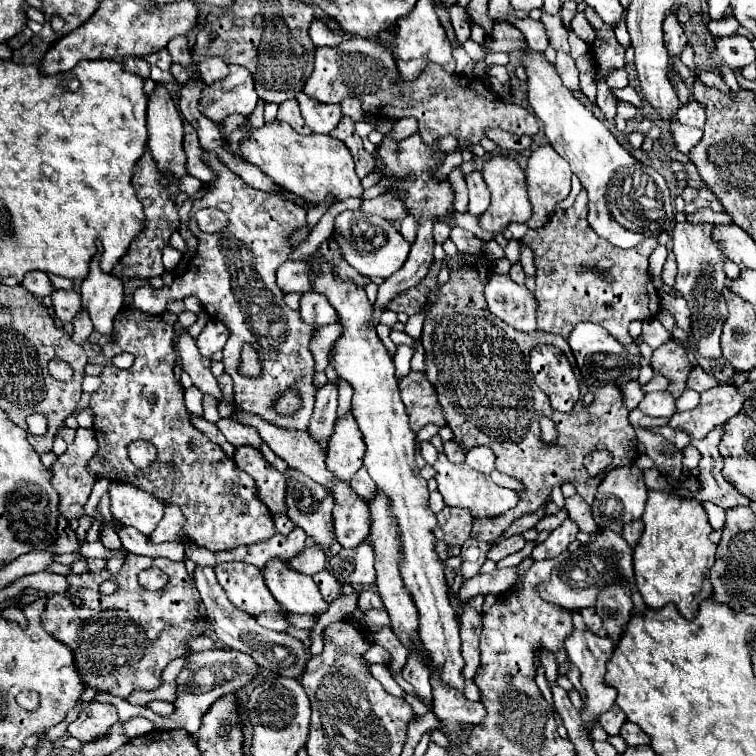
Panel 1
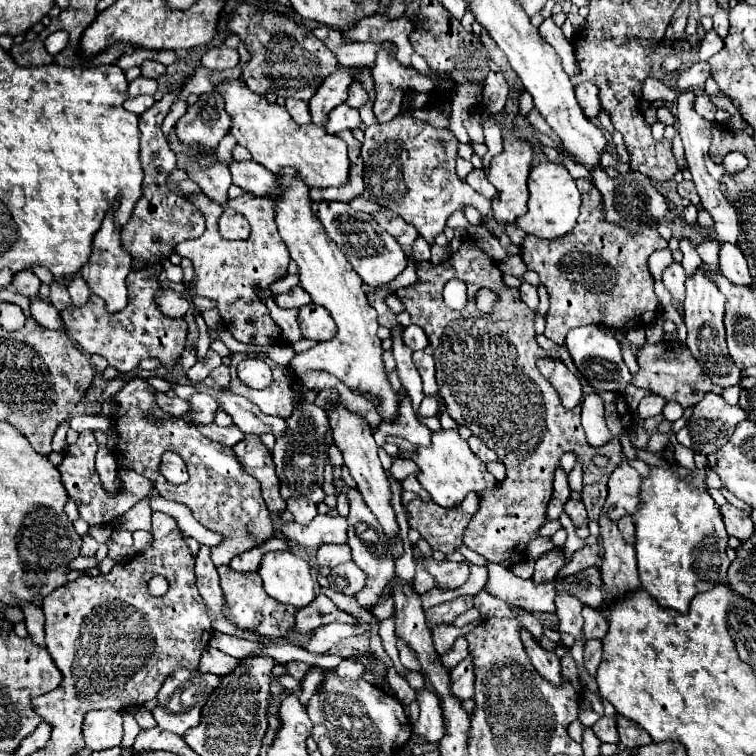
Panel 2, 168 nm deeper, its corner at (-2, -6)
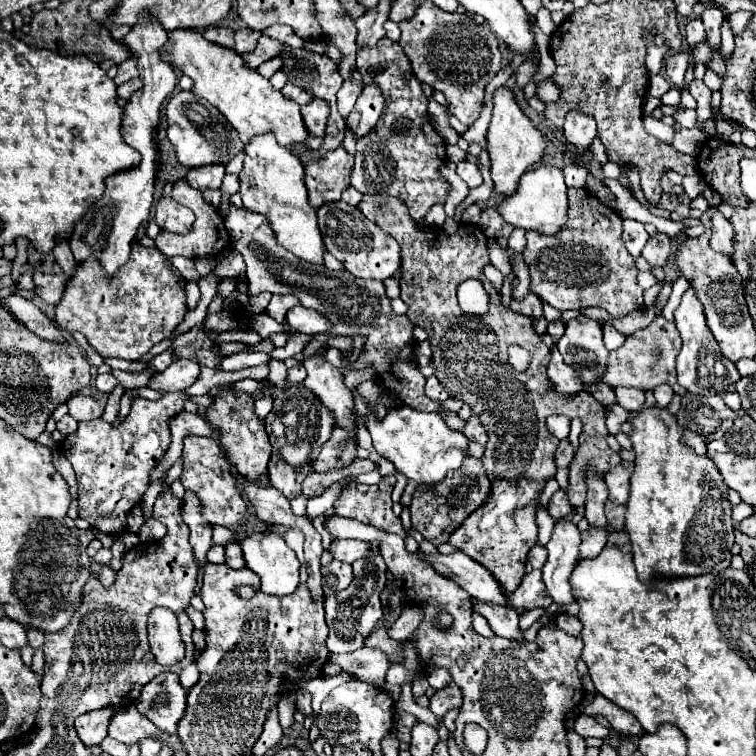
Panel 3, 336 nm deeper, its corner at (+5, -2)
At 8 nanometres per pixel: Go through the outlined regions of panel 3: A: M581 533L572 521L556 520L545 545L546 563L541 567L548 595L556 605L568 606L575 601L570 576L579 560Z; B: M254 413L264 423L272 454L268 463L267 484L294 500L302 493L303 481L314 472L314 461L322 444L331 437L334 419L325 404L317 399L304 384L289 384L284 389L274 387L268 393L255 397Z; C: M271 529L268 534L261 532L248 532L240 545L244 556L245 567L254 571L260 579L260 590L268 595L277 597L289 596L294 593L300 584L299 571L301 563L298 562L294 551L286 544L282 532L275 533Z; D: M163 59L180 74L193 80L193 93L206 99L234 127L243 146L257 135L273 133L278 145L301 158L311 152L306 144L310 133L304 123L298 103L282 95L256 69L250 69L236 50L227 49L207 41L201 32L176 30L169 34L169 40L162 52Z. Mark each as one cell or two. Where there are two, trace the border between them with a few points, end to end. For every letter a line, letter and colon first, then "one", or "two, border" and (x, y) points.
A: one
B: two, border (268, 393), (272, 400), (272, 405), (262, 421)
C: one
D: one

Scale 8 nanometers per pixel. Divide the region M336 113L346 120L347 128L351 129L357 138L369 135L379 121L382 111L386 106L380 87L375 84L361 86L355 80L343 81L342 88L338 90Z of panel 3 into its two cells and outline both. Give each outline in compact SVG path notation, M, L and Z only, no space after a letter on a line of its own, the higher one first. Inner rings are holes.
M355 80L343 81L342 88L338 90L337 110L336 113L341 115L344 120L347 120L352 108L356 104L358 97L363 89L363 86L357 84Z
M375 84L363 86L352 112L347 117L347 128L351 129L357 138L369 135L376 127L385 106L380 87Z

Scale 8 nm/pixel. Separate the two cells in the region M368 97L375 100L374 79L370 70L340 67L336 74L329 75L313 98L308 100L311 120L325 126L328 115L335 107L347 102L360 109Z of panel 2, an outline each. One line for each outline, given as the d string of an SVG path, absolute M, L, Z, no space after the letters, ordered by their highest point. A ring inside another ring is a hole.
M340 67L340 71L329 75L319 87L317 94L308 100L313 123L320 126L327 124L329 112L346 102L349 85L353 82L354 76L361 80L368 96L375 100L374 79L370 70Z
M354 76L353 82L350 82L348 96L346 102L350 107L356 107L360 109L368 99L368 93L364 89L364 84L361 84L361 80Z

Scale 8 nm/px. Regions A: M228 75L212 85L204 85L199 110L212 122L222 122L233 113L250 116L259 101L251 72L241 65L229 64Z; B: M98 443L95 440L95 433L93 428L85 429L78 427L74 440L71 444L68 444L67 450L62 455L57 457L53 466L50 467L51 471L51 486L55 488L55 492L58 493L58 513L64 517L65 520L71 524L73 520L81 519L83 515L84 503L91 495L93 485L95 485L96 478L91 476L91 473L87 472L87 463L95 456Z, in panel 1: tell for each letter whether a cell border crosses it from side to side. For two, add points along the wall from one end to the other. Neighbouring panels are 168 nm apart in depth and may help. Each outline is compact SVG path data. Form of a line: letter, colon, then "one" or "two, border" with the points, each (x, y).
A: one
B: one

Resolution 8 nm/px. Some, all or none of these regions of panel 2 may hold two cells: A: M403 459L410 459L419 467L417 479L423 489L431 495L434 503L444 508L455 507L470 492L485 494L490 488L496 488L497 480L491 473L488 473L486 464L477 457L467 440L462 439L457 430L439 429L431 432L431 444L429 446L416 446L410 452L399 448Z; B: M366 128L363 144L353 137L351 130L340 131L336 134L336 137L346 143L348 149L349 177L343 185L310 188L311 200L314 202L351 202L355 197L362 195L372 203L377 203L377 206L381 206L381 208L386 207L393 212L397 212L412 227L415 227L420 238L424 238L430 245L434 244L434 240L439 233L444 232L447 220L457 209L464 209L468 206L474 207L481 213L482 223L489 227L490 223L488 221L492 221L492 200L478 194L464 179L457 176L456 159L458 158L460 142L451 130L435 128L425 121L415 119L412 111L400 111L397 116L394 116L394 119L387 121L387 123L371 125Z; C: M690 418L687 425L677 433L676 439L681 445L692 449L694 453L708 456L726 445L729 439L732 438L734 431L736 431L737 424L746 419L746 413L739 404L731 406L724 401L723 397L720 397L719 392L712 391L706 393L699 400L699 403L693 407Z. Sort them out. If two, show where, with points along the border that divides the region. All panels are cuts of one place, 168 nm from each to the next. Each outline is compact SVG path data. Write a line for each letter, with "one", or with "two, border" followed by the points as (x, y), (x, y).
A: one
B: two, border (362, 144), (360, 147), (360, 155), (363, 162), (362, 194)
C: one

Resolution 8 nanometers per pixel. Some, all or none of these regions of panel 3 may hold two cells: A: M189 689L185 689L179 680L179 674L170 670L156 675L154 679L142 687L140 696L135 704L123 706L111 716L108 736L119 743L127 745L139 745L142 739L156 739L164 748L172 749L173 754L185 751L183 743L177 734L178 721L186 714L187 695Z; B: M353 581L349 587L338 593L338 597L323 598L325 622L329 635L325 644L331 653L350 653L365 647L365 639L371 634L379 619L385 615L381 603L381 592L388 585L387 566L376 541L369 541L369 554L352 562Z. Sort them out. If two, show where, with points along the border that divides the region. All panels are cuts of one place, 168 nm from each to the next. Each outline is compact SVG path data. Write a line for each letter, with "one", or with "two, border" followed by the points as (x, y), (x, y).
A: two, border (135, 704), (135, 707), (160, 729), (176, 734)
B: one

